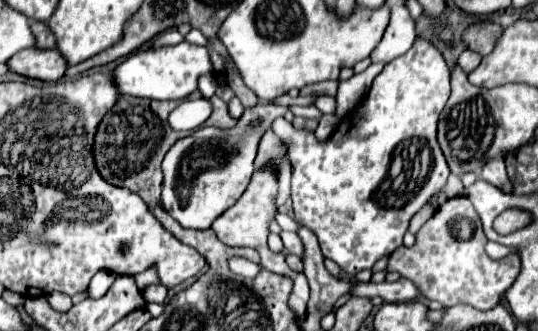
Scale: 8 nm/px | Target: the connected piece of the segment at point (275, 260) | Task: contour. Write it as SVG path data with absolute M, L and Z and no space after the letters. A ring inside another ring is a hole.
M264 164L254 172L254 176L252 176L246 192L242 194L242 198L230 210L226 210L226 214L222 214L222 218L218 218L218 222L214 222L212 230L228 246L250 246L250 248L258 250L262 260L266 260L266 264L272 264L274 272L292 276L296 282L296 290L300 290L304 286L304 274L296 274L296 272L288 270L284 256L272 254L266 246L266 238L270 234L268 226L276 218L276 196L278 196L278 172L272 164Z

